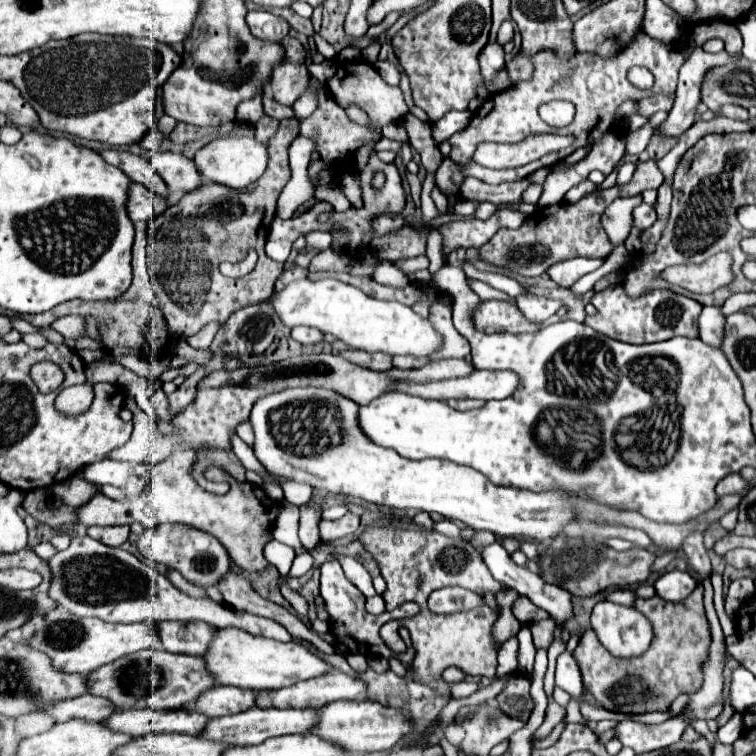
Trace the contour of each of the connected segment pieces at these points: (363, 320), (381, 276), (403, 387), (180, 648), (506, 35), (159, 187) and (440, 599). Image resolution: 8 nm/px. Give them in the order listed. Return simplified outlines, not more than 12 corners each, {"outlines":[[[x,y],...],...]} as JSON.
{"outlines":[[[325,278],[273,296],[287,326],[367,354],[431,358],[443,336],[411,306]],[[377,260],[373,280],[401,288],[409,278],[391,262]],[[475,370],[471,376],[395,390],[431,400],[503,400],[519,386],[509,370]],[[205,622],[157,624],[163,648],[203,656],[217,632]],[[503,22],[497,42],[505,46],[513,40],[513,22]],[[99,150],[103,160],[157,196],[167,196],[165,182],[147,158],[127,150]],[[441,588],[429,596],[439,614],[469,610],[479,596],[463,588]]]}

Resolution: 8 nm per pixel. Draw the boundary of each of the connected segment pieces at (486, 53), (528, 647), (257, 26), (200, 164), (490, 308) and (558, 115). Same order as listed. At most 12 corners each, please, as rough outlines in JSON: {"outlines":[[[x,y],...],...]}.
{"outlines":[[[487,44],[479,56],[481,74],[493,82],[503,68],[503,48]],[[523,626],[519,640],[519,672],[531,676],[535,646]],[[267,10],[249,12],[255,38],[281,42],[291,30]],[[219,136],[195,154],[209,182],[247,188],[267,168],[267,142]],[[489,300],[475,314],[485,334],[537,332],[523,312],[503,300]],[[547,102],[541,118],[555,128],[565,128],[575,118],[571,102]]]}

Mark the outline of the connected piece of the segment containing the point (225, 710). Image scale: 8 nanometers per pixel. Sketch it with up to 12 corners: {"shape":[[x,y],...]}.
{"shape":[[215,686],[195,702],[209,718],[257,706],[257,690]]}

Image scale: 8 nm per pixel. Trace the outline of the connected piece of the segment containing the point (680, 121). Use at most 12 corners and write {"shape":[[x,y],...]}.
{"shape":[[701,46],[679,70],[675,104],[655,132],[679,140],[697,122],[701,84],[715,66],[739,54]]}

